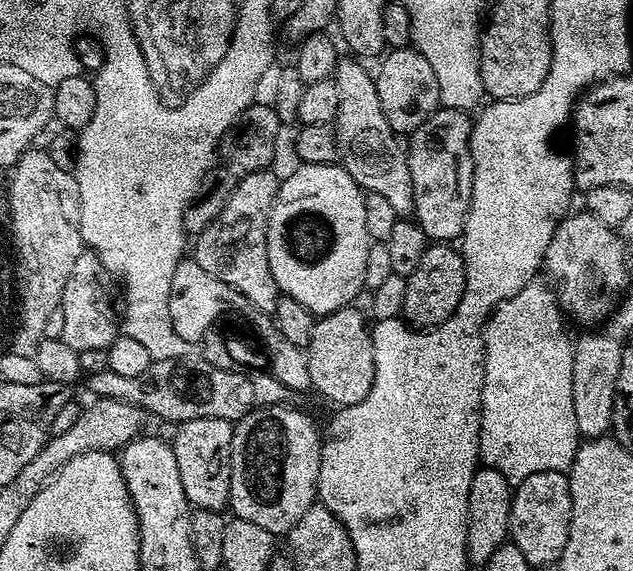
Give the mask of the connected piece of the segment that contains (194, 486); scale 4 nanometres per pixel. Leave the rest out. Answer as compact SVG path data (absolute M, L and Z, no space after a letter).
M192 419L181 422L172 436L176 468L180 470L180 483L184 483L184 495L194 509L207 509L222 513L230 503L230 476L232 475L232 439L235 422L224 419Z

